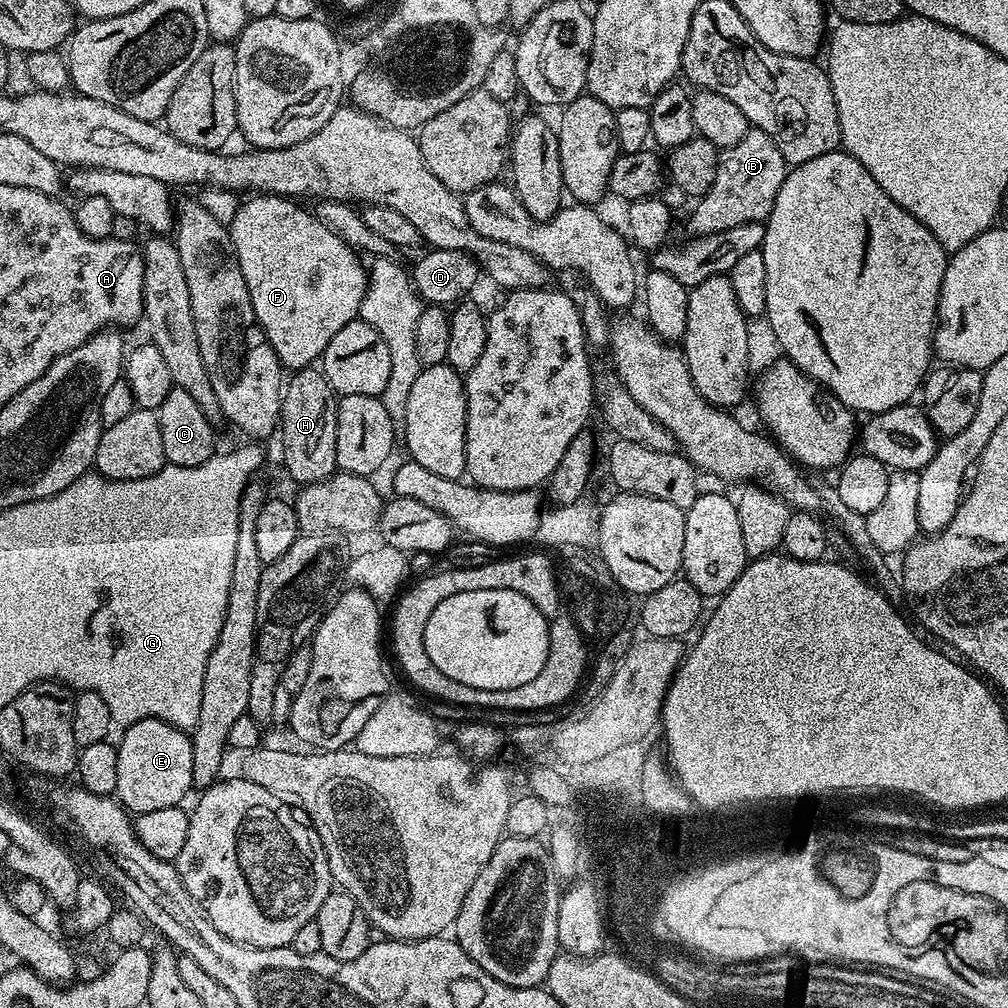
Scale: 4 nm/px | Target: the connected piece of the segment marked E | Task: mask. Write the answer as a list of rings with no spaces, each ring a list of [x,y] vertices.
[[[146,718],[123,729],[116,744],[118,754],[118,786],[115,795],[119,803],[132,814],[165,810],[181,803],[187,792],[193,791],[194,750],[192,738],[181,728],[170,726],[158,718]]]

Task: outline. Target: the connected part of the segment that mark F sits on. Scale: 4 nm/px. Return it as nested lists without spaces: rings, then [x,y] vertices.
[[[256,194],[241,203],[230,225],[232,245],[246,278],[256,321],[278,354],[281,365],[288,370],[307,368],[323,357],[330,338],[359,317],[368,284],[368,272],[365,265],[360,265],[361,257],[355,248],[300,204],[303,203],[286,196]]]

